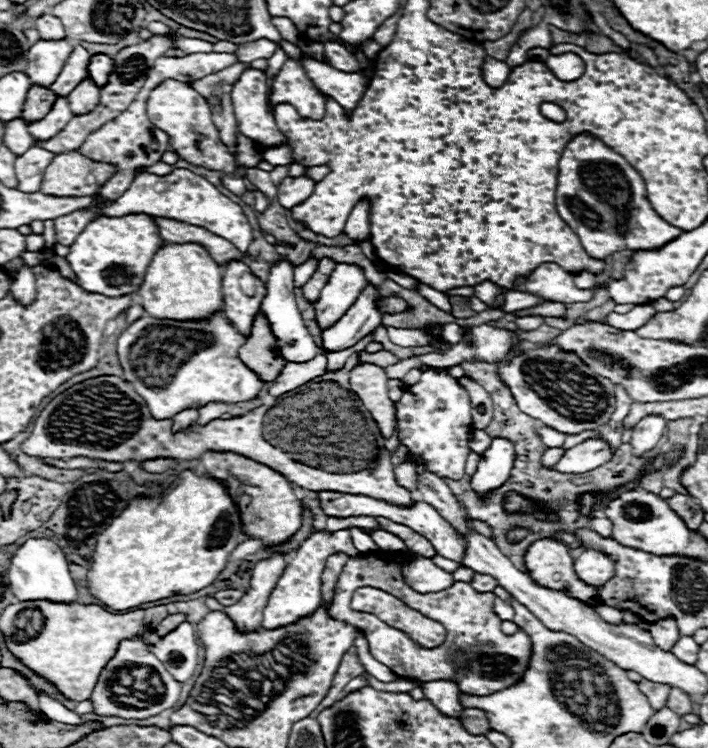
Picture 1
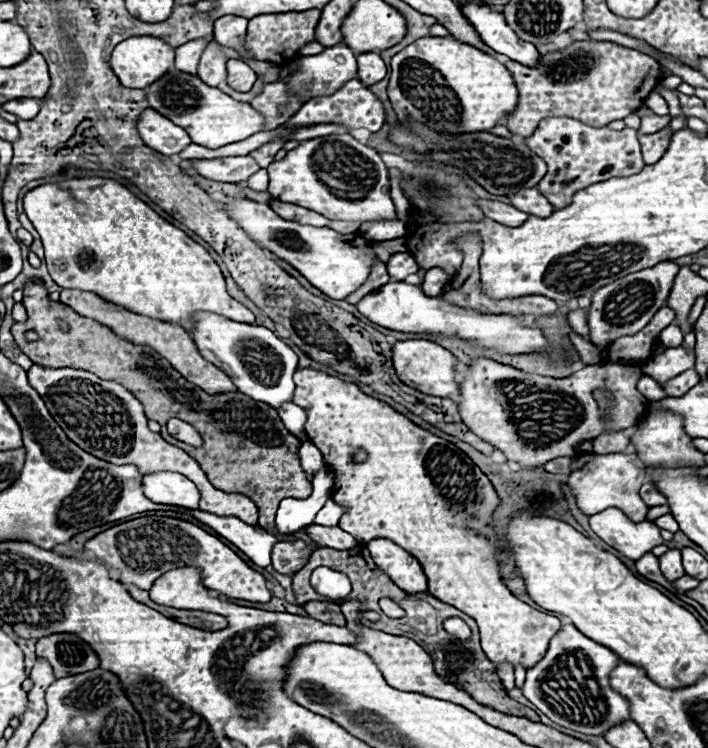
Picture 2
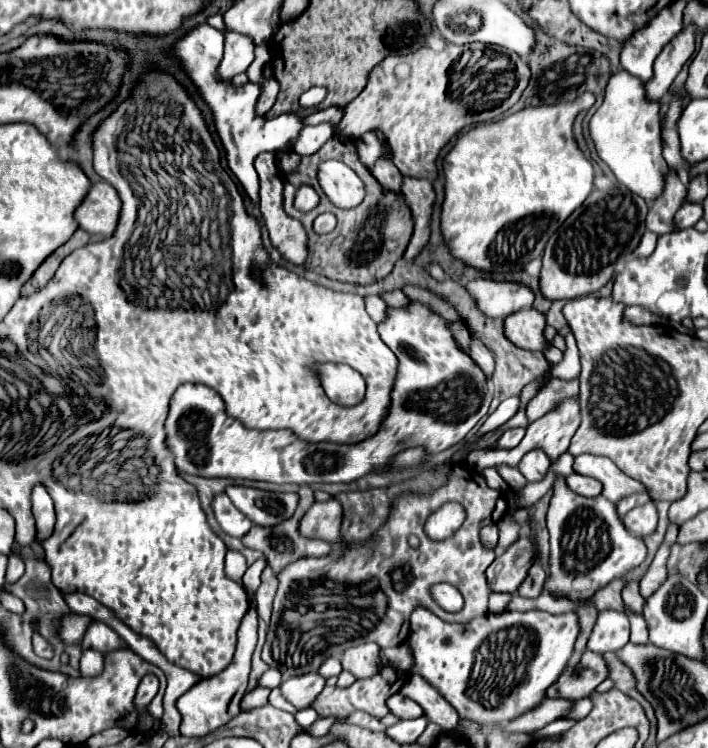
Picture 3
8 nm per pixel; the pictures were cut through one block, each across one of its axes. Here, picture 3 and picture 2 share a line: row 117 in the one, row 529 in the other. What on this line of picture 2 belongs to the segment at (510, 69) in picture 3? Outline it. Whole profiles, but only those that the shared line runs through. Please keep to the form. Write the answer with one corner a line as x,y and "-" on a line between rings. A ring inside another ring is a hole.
310,368
298,370
294,374
294,384
294,404
304,408
308,414
308,440
322,452
324,462
330,464
336,474
332,500
346,504
348,508
338,526
362,544
368,544
374,538
388,538
410,552
428,576
428,592
478,622
482,648
492,664
520,664
524,668
536,666
544,658
550,638
562,628
562,624
556,616
540,612
518,600
504,584
500,576
500,562
508,558
508,544
498,528
492,526
500,498
486,474
452,442
422,430
406,416
394,412
388,404
360,392
356,384
342,382
-
358,448
368,452
368,460
362,464
352,460
352,452

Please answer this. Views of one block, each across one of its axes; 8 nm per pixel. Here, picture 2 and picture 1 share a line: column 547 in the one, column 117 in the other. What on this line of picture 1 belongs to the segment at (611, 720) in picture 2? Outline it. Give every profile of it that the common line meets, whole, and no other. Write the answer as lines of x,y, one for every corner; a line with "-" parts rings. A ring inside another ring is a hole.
124,640
116,656
102,670
92,692
94,710
98,714
114,714
122,718
148,718
166,708
172,708
180,698
182,684
166,672
164,664
140,640

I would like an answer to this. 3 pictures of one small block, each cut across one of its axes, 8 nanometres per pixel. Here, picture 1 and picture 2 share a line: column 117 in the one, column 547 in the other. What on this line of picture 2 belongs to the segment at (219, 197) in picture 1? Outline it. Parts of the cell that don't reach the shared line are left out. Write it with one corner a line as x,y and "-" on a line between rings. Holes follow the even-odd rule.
528,188
526,192
518,192
510,198
510,204
526,214
534,214
540,218
546,218
554,212
554,206
546,200
546,196
542,196
542,192
538,188

